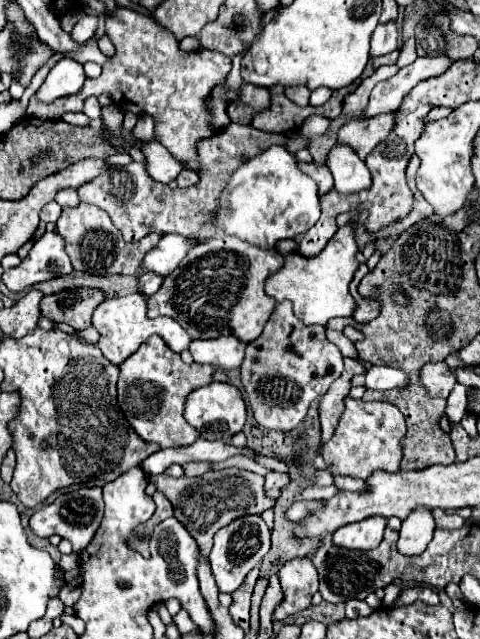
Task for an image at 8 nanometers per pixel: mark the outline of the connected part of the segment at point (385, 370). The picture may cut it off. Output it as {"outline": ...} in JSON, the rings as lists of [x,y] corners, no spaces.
{"outline":[[[370,366],[366,372],[366,388],[374,388],[374,390],[400,390],[406,388],[410,384],[410,378],[398,370],[398,368],[390,368],[390,366]]]}

